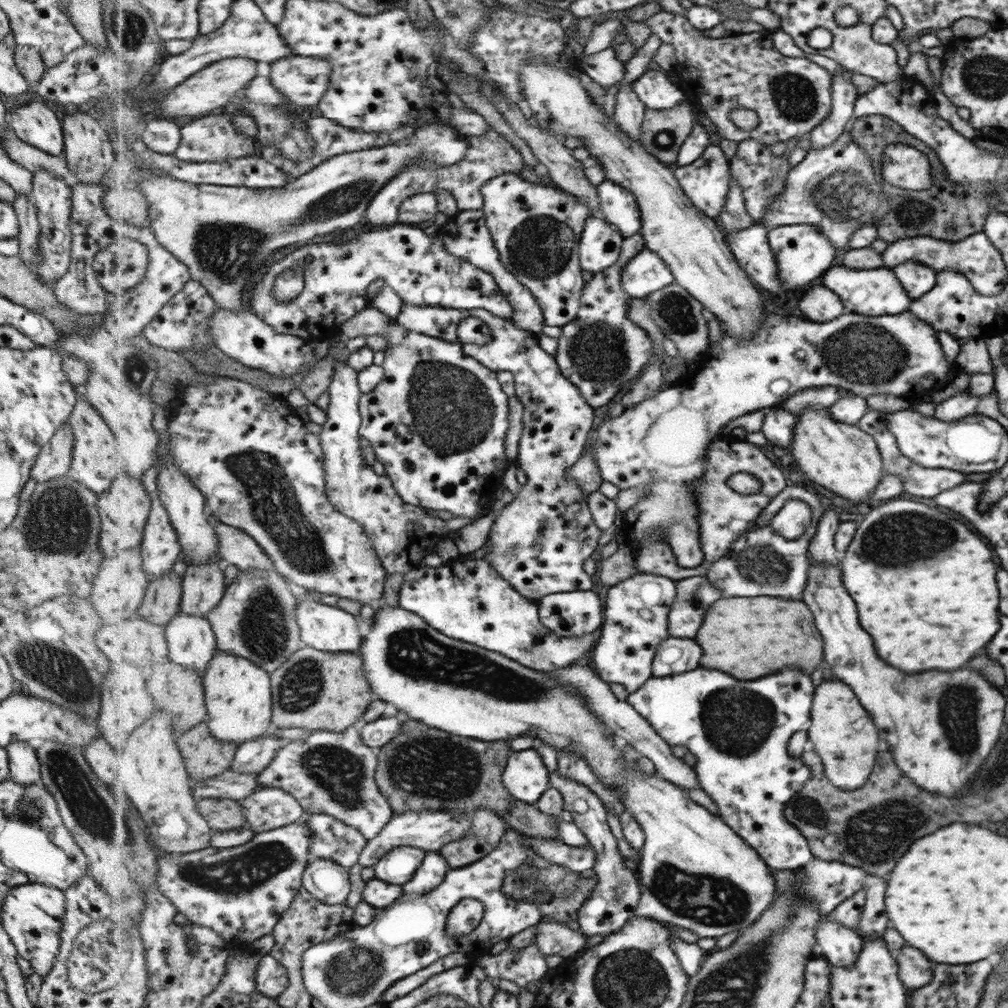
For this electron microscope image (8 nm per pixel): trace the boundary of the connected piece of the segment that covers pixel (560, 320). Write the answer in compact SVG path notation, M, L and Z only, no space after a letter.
M513 172L491 179L482 191L486 200L482 210L500 259L523 285L531 289L543 310L545 324L548 328L563 328L575 321L586 287L580 244L592 208L582 198L557 185L533 184Z

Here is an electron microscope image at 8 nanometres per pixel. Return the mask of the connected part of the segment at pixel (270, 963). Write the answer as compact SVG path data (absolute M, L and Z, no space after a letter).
M265 955L257 971L257 984L265 996L279 998L290 984L287 967L274 956Z

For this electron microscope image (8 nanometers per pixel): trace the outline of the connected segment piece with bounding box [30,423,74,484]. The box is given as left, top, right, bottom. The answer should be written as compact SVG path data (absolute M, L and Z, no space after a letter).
M62 423L51 439L40 448L30 468L30 477L36 480L36 484L65 476L71 464L73 443L69 426Z

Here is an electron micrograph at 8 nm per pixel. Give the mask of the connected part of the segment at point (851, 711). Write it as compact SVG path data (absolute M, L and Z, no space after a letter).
M823 682L815 688L815 712L805 727L813 751L822 760L825 778L843 791L857 790L869 779L877 759L877 730L869 712L863 710L843 682Z

